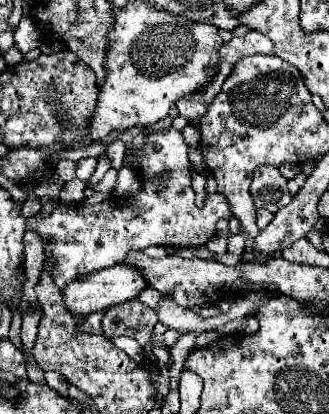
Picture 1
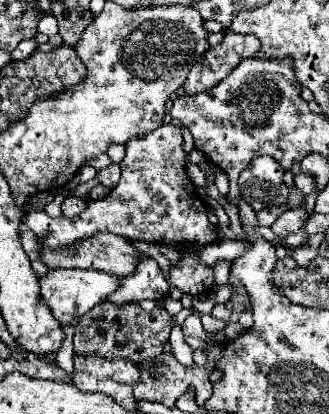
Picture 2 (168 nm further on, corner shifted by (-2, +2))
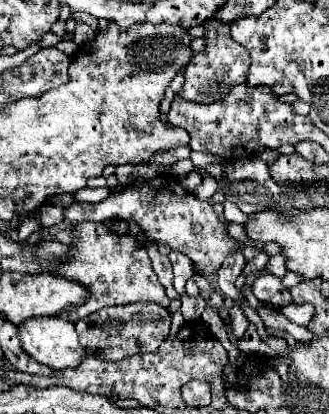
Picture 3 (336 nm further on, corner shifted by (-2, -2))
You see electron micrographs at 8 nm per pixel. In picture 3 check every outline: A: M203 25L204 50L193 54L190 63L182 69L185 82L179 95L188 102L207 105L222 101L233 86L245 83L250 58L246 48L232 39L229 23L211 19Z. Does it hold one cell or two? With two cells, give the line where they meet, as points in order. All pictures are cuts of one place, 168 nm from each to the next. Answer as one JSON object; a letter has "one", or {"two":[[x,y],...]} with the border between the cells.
{"A":"one"}

